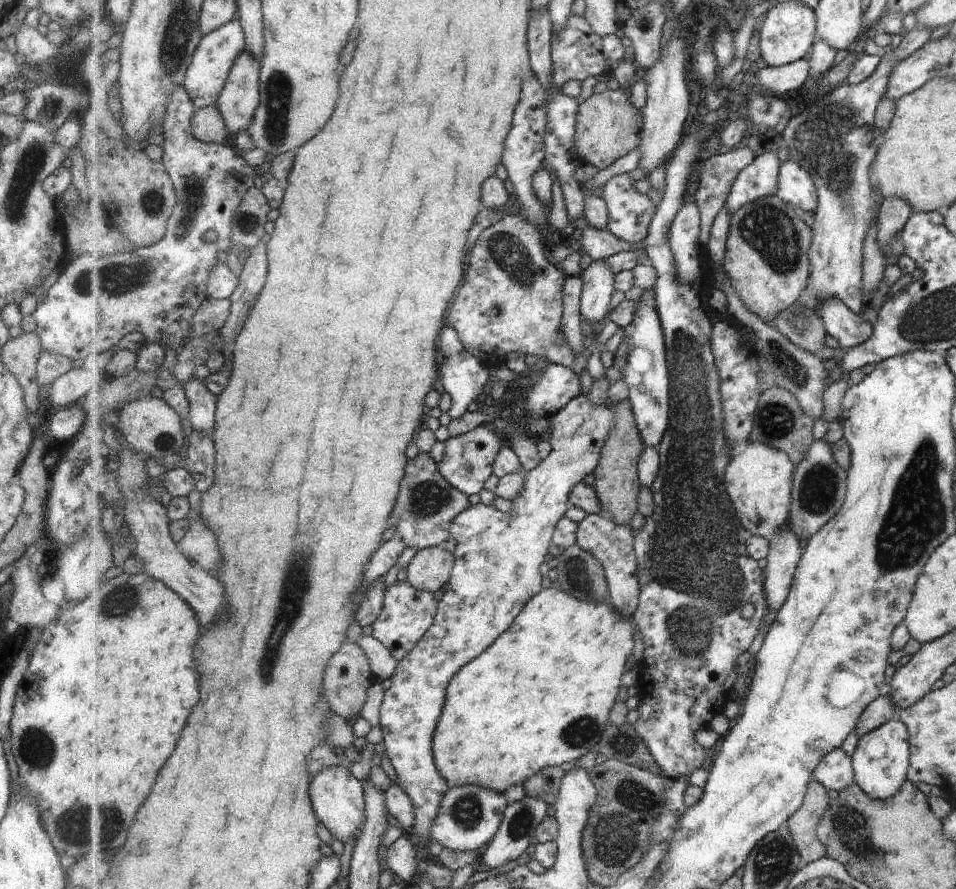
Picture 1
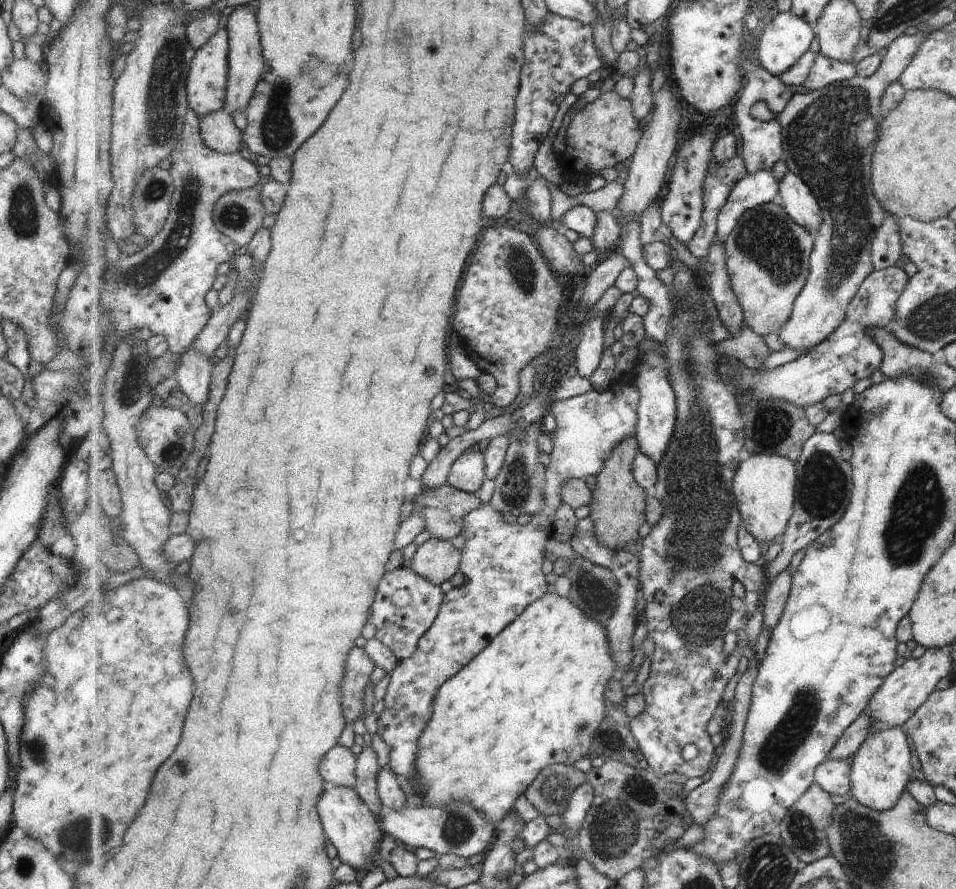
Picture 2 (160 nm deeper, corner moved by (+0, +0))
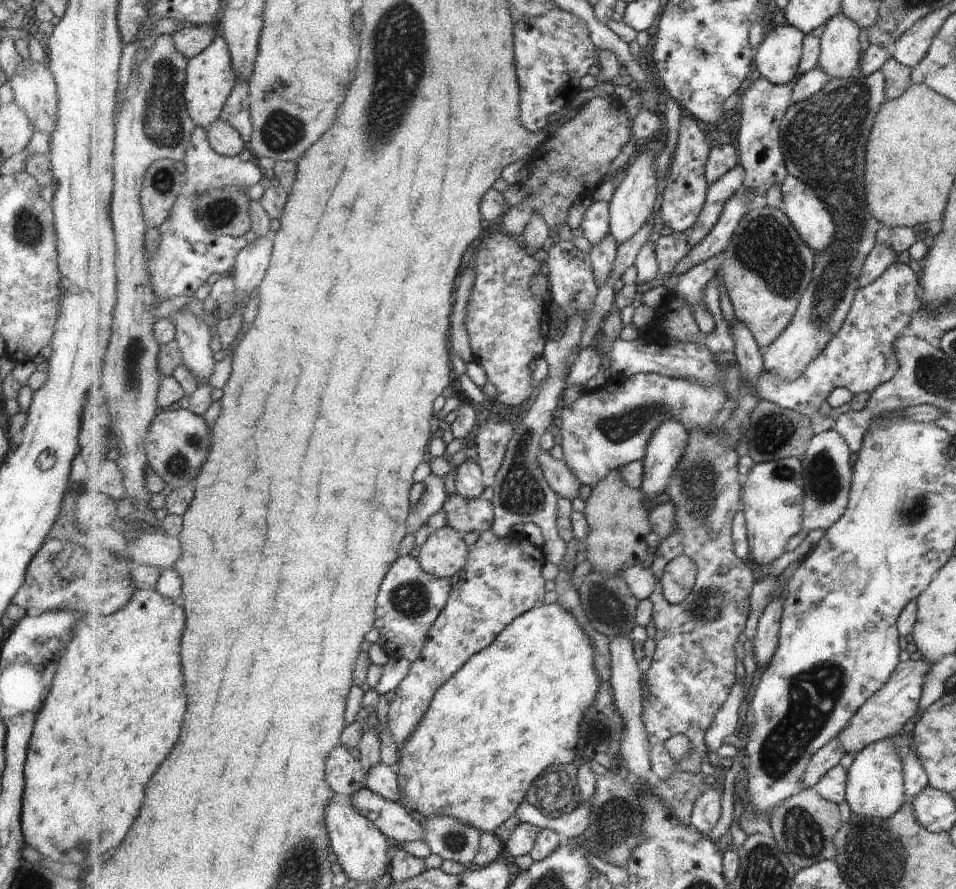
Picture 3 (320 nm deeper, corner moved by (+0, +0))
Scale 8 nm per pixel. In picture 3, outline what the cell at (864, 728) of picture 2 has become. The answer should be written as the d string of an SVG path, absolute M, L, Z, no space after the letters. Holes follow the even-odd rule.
M833 739L819 752L816 752L803 775L802 785L804 788L813 789L814 786L817 786L829 770L839 765L844 754L845 752L841 750L840 742L837 739Z

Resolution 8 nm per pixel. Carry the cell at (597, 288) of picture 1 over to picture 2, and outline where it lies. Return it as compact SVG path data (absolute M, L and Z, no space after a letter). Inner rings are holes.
M602 314L585 325L583 338L575 348L576 358L573 362L582 377L590 379L599 368L605 350L605 326Z

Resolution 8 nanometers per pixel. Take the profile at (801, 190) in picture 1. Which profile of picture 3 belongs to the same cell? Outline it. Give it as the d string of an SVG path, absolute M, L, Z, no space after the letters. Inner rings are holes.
M789 174L781 186L783 211L792 220L793 226L817 255L824 253L834 243L837 234L837 223L829 212L828 205L805 181L796 175Z

